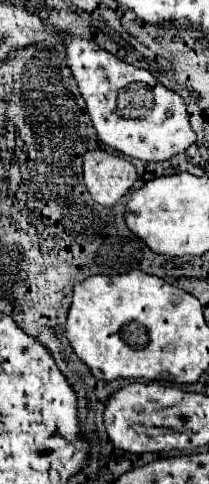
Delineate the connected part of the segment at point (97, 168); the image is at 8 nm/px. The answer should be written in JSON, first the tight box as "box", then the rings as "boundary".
{"box":[84,150,138,208],"boundary":[[[92,150],[84,156],[84,182],[94,202],[112,208],[138,180],[136,168],[106,150]]]}

